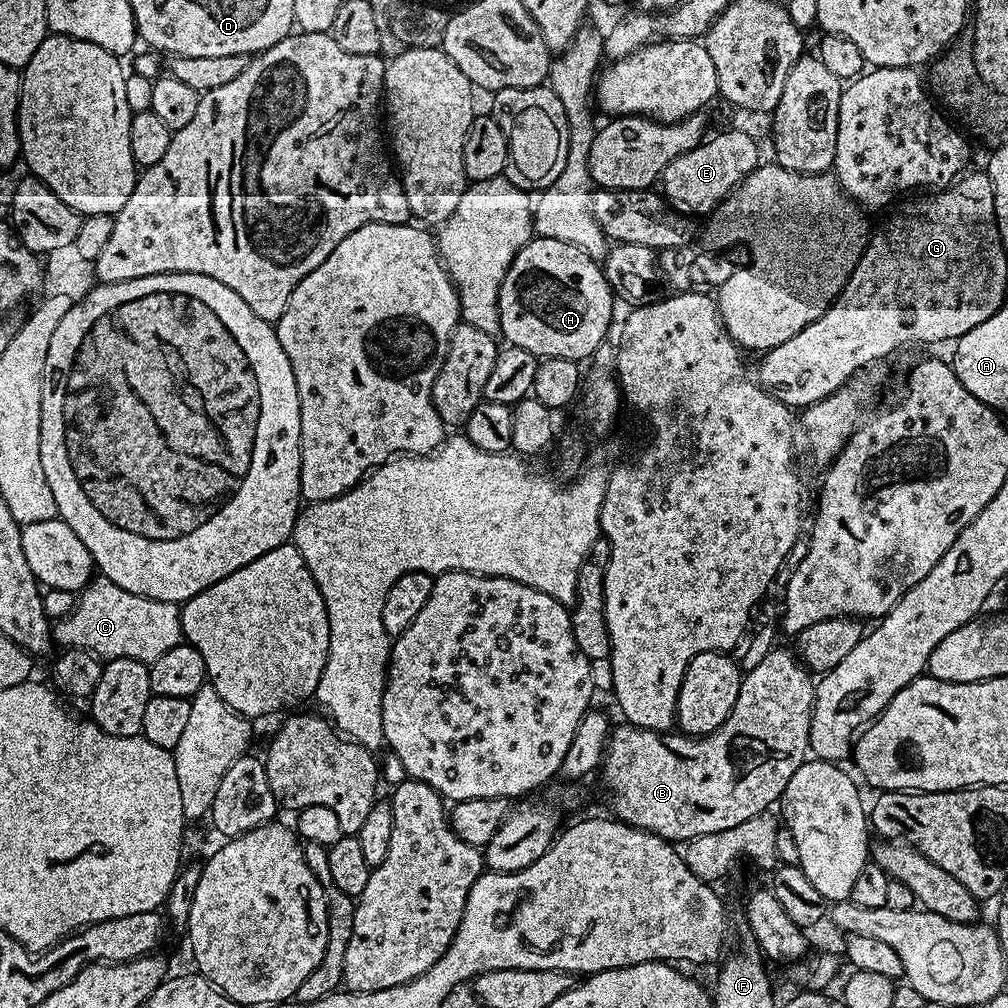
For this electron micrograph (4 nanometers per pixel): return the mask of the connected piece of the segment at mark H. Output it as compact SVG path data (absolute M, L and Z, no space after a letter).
M537 235L535 238L531 239L528 244L518 250L511 266L506 269L505 276L502 278L497 302L498 314L500 315L499 335L501 337L505 336L505 338L508 339L506 341L509 345L529 351L530 354L537 358L549 356L550 358L570 358L577 362L584 362L587 356L592 356L599 350L600 343L608 336L608 327L612 324L612 304L614 305L614 297L604 277L603 267L601 267L595 259L589 257L582 249L576 245L572 245L570 242Z

